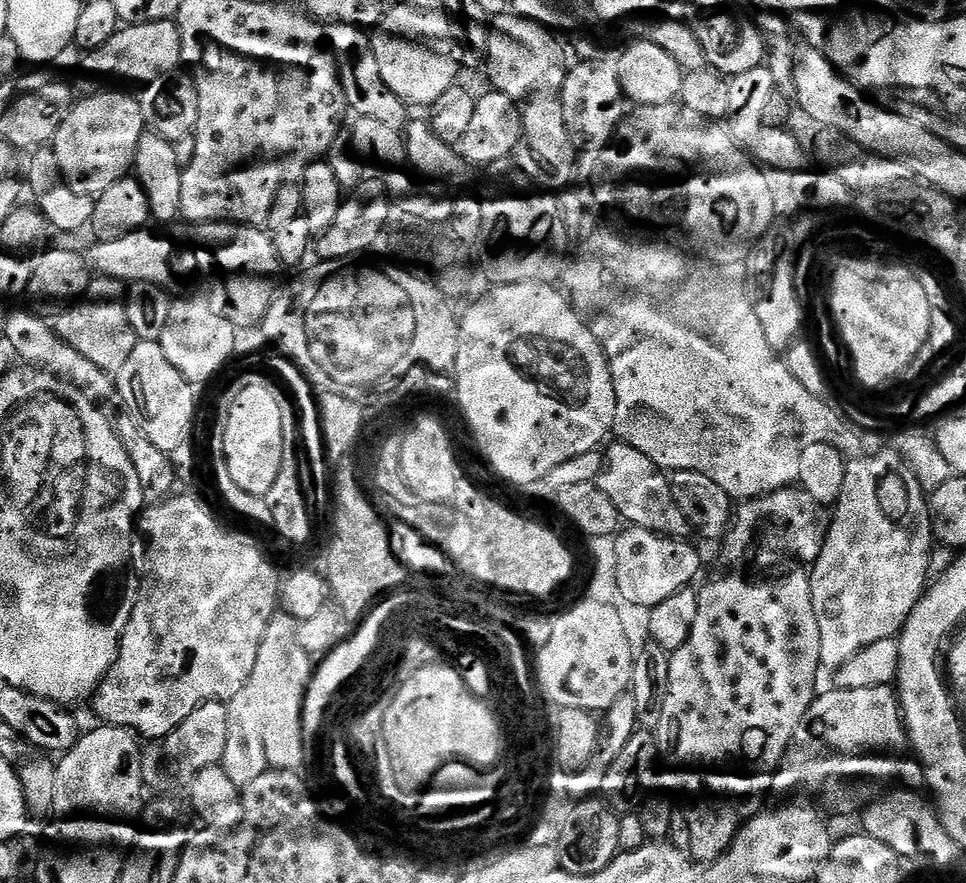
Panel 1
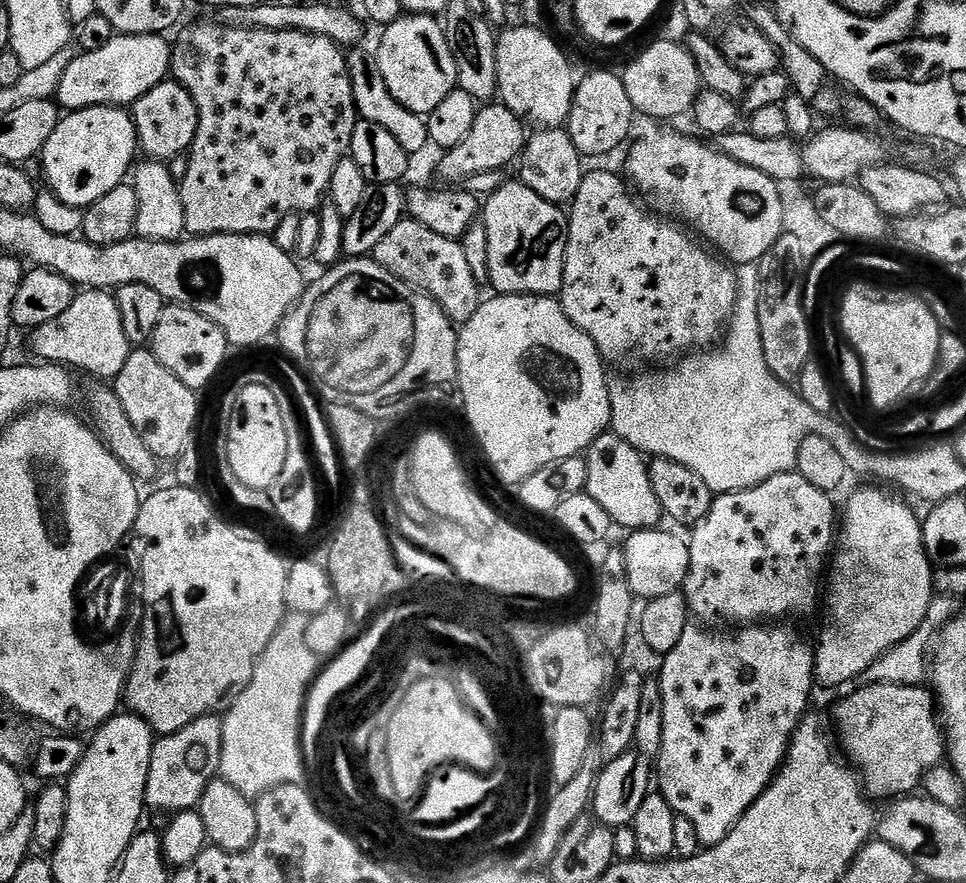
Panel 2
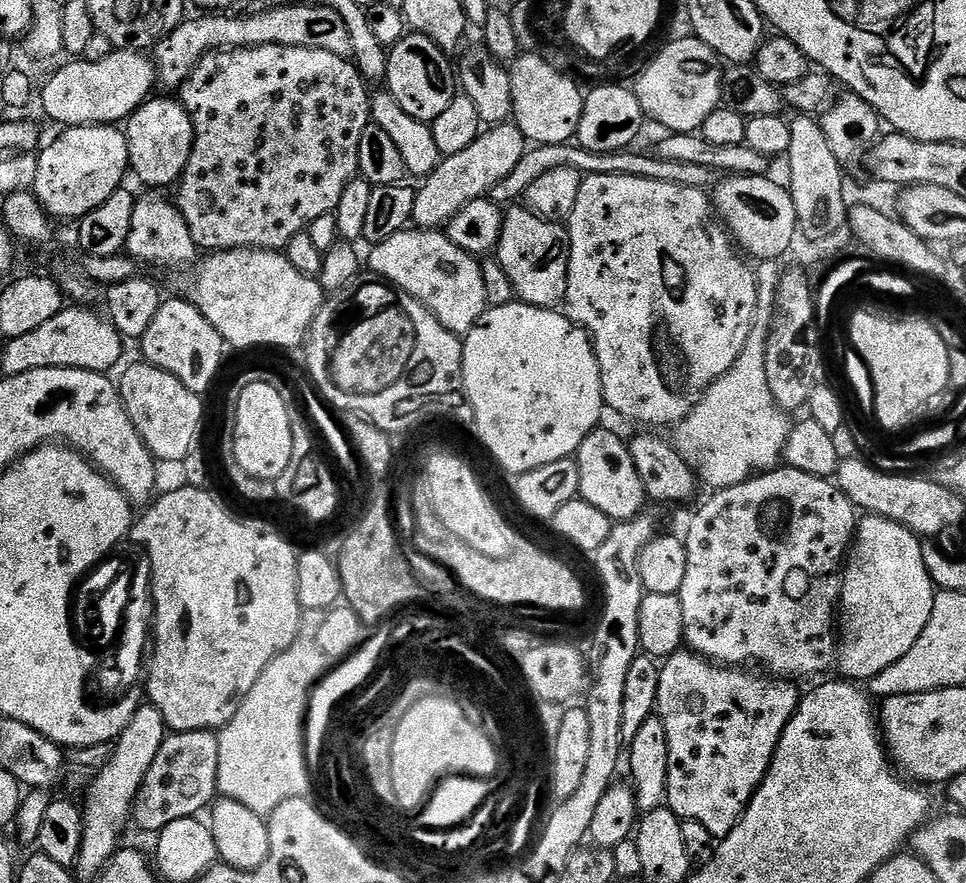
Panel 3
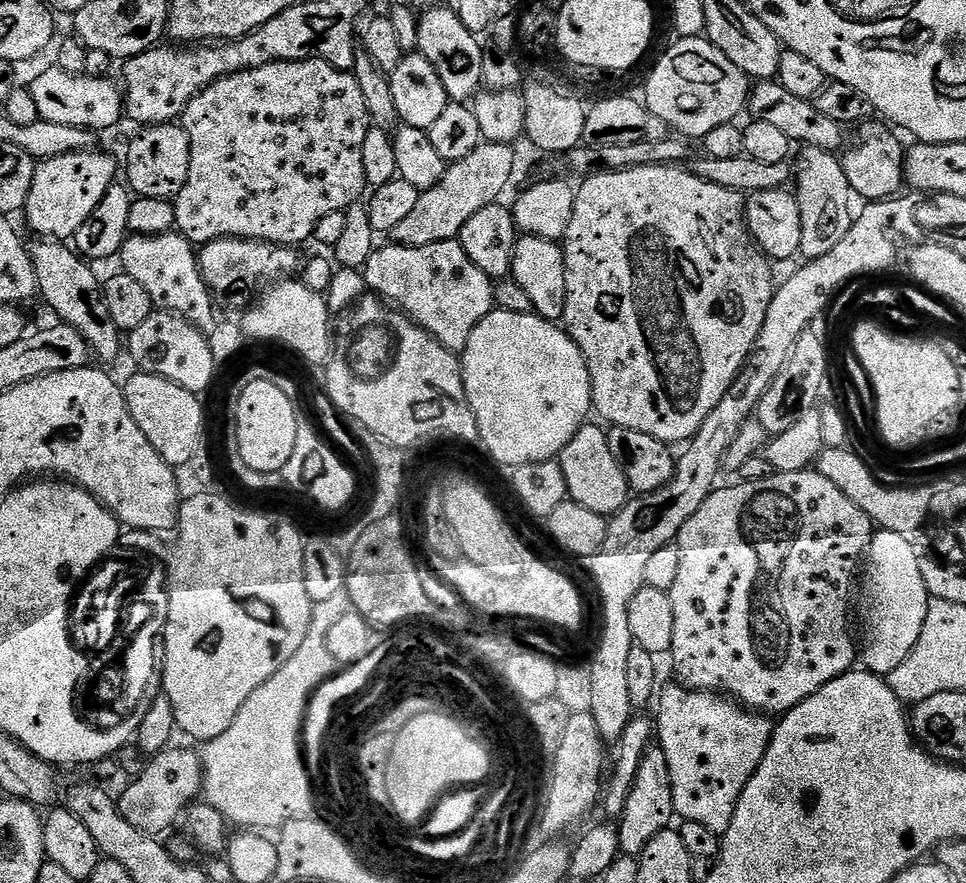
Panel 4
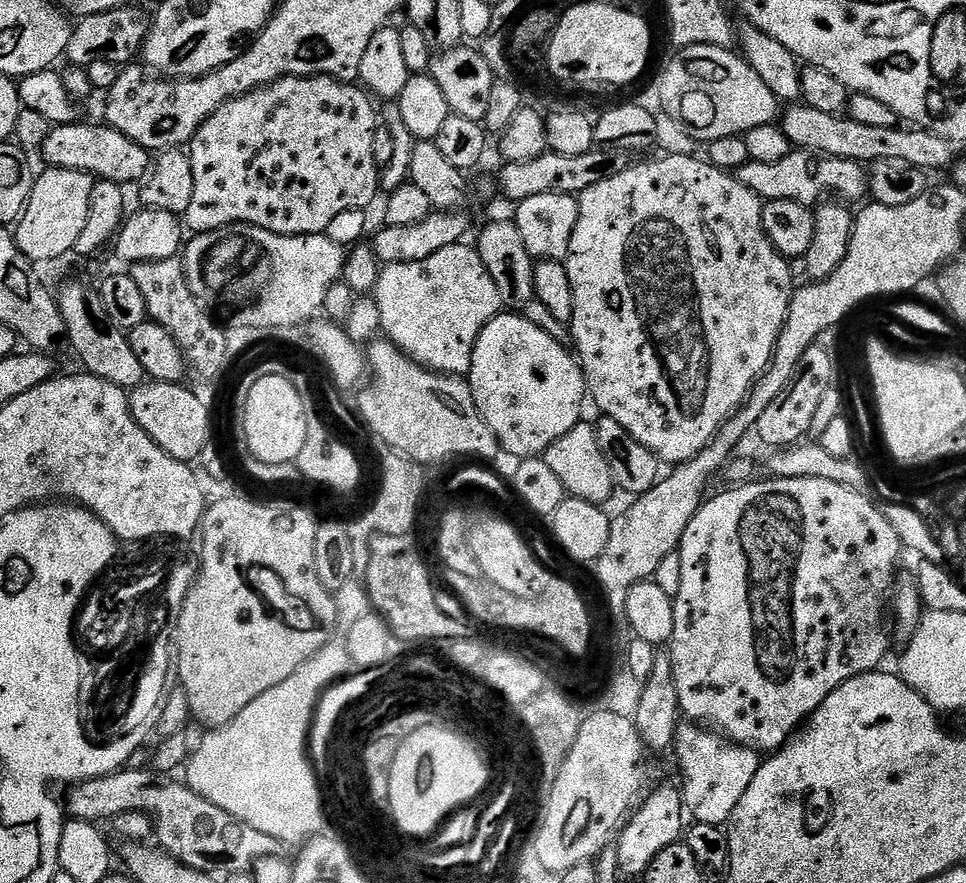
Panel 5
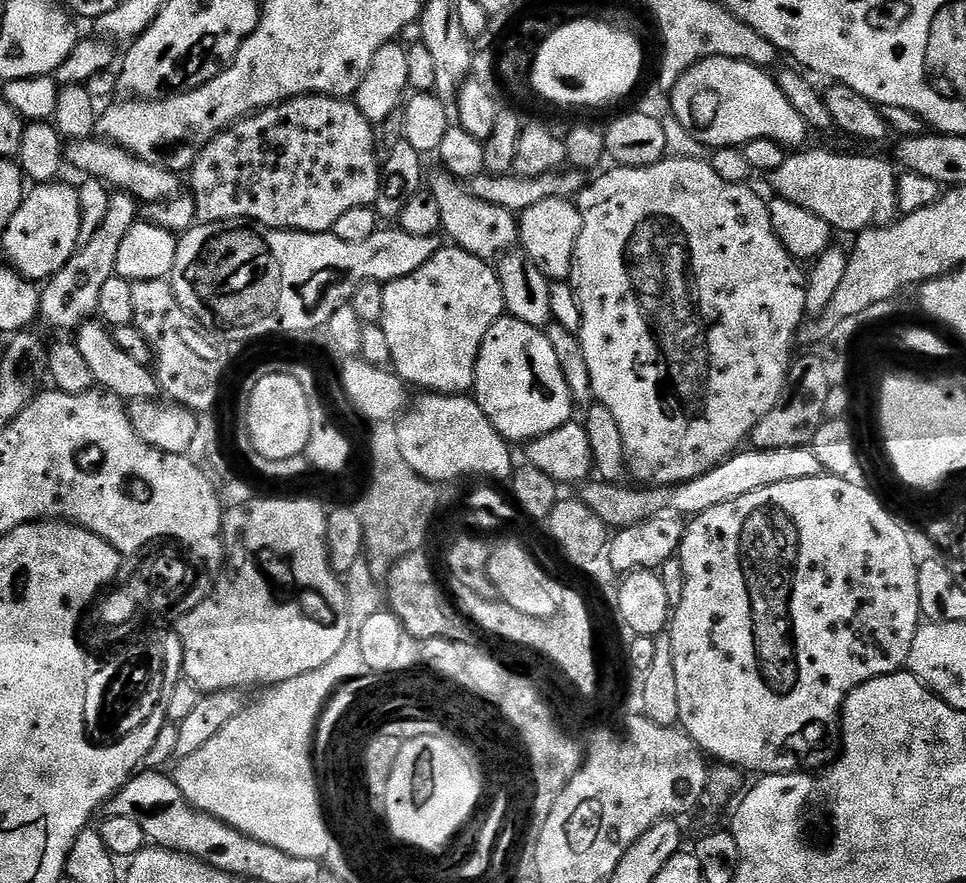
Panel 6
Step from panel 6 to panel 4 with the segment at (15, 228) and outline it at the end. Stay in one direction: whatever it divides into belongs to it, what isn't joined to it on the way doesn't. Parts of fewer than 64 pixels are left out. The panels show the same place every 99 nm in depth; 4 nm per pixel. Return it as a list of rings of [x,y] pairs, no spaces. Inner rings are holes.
[[[94,151],[69,152],[55,158],[43,159],[37,165],[24,215],[26,214],[31,228],[39,237],[55,237],[60,242],[75,237],[83,222],[86,222],[86,218],[93,213],[115,183],[117,162],[106,154]]]

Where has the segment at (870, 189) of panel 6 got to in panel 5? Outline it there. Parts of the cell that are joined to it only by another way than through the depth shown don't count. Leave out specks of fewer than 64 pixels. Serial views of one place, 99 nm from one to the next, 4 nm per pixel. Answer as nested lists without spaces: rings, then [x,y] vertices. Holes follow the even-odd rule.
[[[793,150],[778,162],[754,162],[748,159],[735,170],[734,175],[738,182],[742,182],[742,186],[746,186],[746,190],[754,190],[754,194],[764,202],[781,200],[816,206],[825,198],[836,197],[844,202],[852,202],[848,200],[860,200],[870,192],[869,173],[865,165],[855,160],[821,156],[819,152]]]

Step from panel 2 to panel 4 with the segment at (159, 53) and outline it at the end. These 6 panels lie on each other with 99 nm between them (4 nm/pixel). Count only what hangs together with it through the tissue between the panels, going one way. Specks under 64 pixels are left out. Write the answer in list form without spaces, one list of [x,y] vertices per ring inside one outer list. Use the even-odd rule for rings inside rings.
[[[52,66],[30,84],[30,91],[34,98],[34,106],[38,106],[41,121],[83,128],[100,134],[103,128],[114,127],[119,122],[120,116],[122,120],[122,92],[110,81],[108,78],[100,79],[87,74],[75,76]]]

